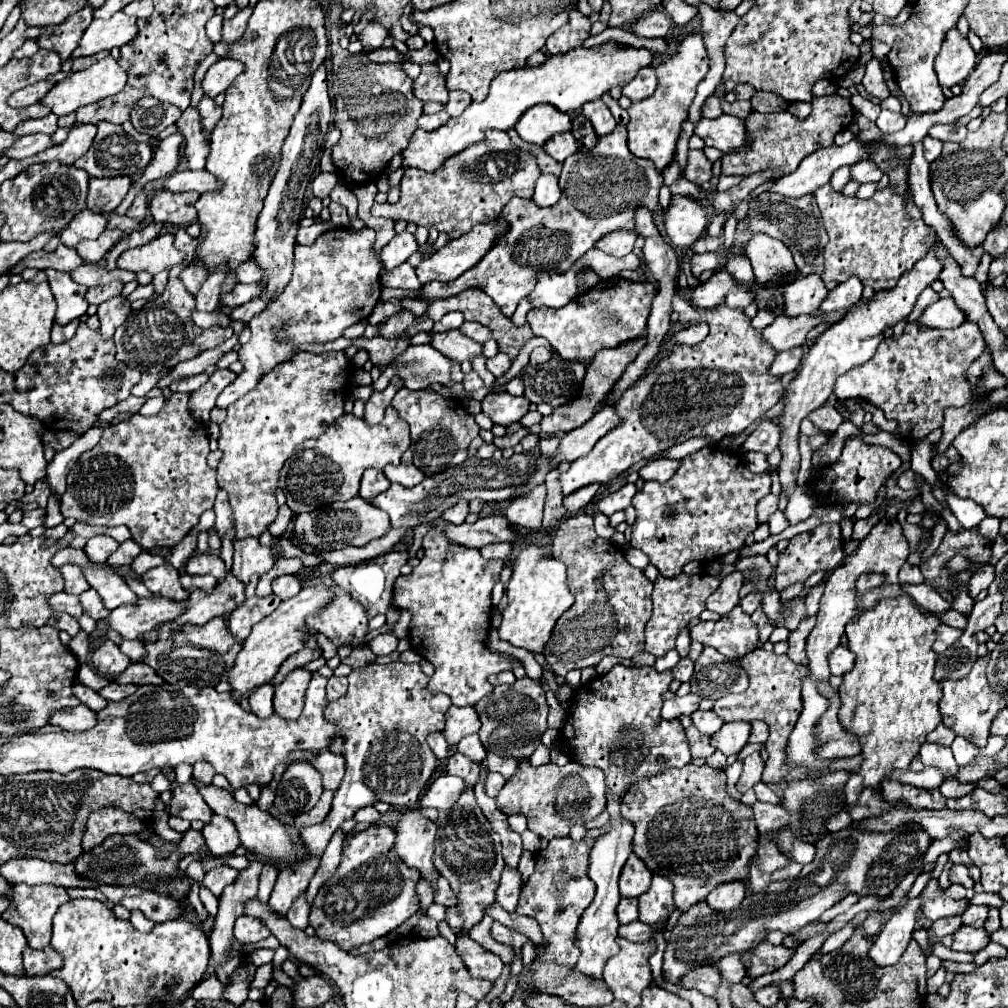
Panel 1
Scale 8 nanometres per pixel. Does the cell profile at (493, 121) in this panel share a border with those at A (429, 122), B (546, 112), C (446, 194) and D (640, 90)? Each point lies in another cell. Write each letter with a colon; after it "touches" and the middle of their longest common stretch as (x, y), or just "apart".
A: touches (436, 128)
B: touches (538, 104)
C: touches (456, 152)
D: touches (635, 75)

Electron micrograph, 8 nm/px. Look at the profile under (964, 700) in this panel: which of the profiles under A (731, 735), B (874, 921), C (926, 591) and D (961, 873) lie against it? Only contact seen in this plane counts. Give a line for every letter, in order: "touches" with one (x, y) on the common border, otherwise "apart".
A: apart
B: apart
C: apart
D: apart

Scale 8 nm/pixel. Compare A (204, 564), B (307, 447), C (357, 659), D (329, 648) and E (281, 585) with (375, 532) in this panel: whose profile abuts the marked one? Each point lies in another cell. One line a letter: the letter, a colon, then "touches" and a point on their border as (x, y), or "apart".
A: apart
B: touches (327, 505)
C: apart
D: apart
E: apart

